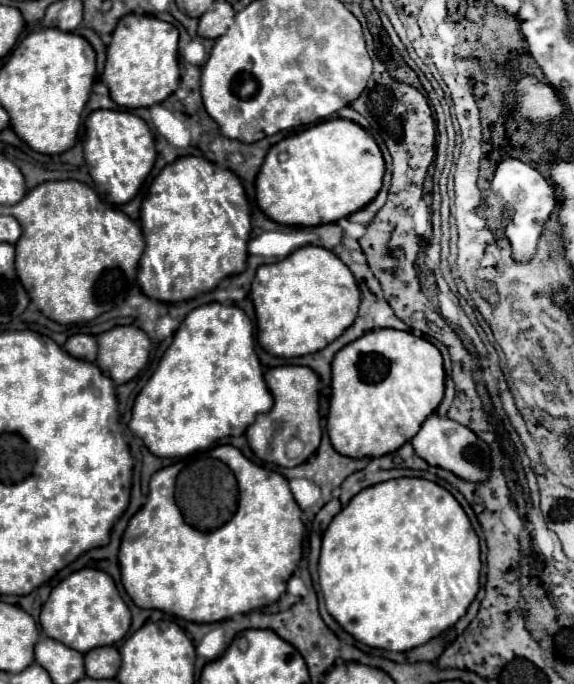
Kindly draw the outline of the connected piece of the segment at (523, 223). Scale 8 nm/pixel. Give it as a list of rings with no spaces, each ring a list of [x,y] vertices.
[[[506,158],[498,163],[494,179],[490,183],[490,189],[486,189],[484,195],[488,195],[490,191],[500,195],[506,203],[510,203],[514,207],[514,217],[508,223],[508,231],[506,231],[506,237],[508,237],[510,247],[512,247],[512,259],[518,263],[530,261],[530,257],[536,251],[544,223],[548,221],[548,217],[556,205],[554,187],[548,185],[546,177],[542,177],[535,168],[517,159]]]

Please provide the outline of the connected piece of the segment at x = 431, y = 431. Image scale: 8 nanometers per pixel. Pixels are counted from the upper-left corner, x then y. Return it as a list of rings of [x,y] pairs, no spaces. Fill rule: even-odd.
[[[432,413],[424,421],[424,425],[416,433],[416,437],[412,439],[412,445],[414,445],[416,455],[422,457],[428,465],[450,471],[464,481],[480,483],[480,481],[488,481],[488,477],[490,477],[490,471],[492,471],[490,445],[486,441],[482,441],[480,437],[476,437],[476,433],[472,433],[472,429],[468,429],[448,417],[440,417],[440,415]]]

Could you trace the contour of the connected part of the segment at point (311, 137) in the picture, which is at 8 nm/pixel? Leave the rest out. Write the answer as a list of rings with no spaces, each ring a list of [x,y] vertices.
[[[320,121],[276,143],[256,177],[256,201],[264,215],[288,227],[336,223],[366,207],[380,191],[384,159],[376,141],[354,121]]]

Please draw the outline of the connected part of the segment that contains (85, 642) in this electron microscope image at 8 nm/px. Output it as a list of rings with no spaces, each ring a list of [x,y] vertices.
[[[80,569],[52,589],[48,601],[42,605],[40,625],[48,637],[86,653],[88,649],[112,645],[124,639],[130,629],[130,611],[108,573]]]

